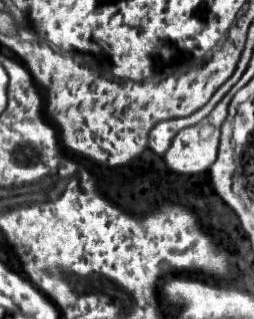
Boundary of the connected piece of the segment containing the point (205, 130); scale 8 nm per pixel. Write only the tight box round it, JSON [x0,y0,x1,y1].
[164,102,226,174]

